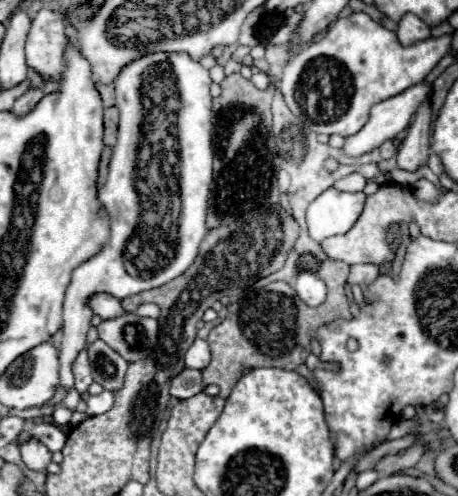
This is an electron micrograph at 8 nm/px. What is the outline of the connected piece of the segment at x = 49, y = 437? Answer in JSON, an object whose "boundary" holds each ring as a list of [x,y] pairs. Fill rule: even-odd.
{"boundary":[[[33,422],[29,424],[23,434],[19,436],[19,442],[25,442],[29,438],[39,438],[51,452],[57,452],[65,446],[65,432],[57,428],[55,424],[45,424],[45,422]]]}

